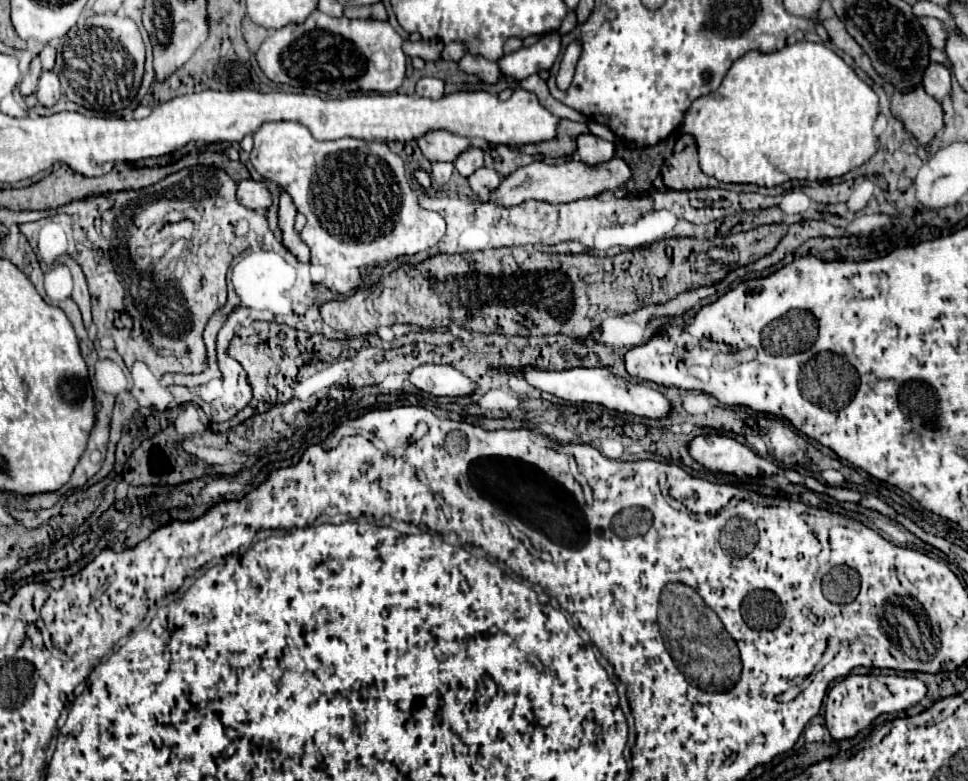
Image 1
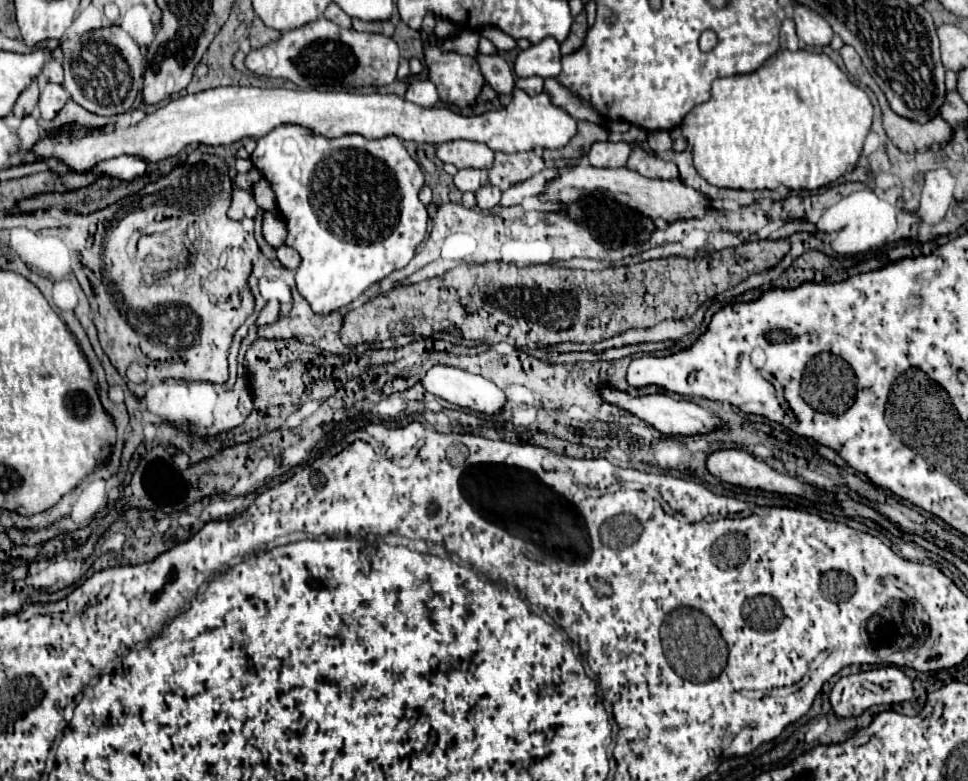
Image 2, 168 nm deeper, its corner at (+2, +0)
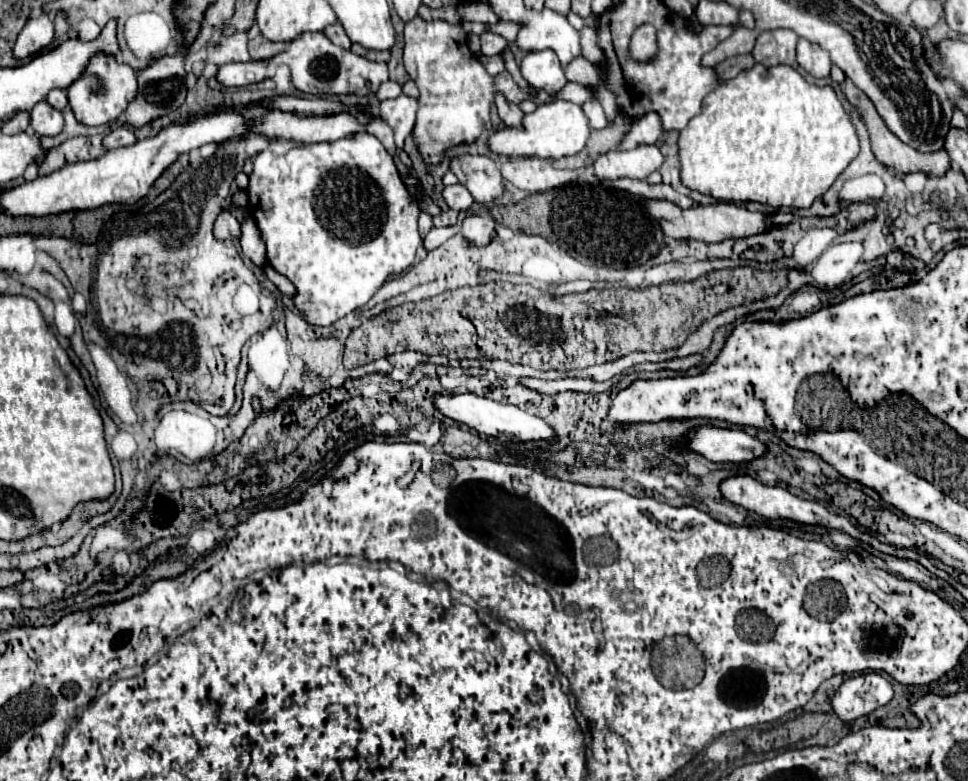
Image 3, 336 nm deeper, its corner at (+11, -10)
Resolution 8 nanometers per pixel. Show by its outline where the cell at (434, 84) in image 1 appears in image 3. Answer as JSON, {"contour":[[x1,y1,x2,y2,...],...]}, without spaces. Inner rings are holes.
{"contour":[[400,94,394,100,384,100,380,104,382,118,386,118,386,122,394,128,394,138,398,148,402,148,404,140,410,136,416,124,416,112,418,112,418,100,406,94]]}

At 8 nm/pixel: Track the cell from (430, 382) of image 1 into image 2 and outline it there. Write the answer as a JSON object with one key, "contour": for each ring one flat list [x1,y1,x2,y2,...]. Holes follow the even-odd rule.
{"contour":[[433,366,421,384,427,392,479,414,501,414,507,404,505,392,493,382,451,366]]}

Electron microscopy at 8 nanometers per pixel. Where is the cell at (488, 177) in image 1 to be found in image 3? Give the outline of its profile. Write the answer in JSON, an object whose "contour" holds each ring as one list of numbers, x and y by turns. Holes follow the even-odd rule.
{"contour":[[470,214,462,222,462,234,470,244,484,246,490,242,494,232,494,218,490,214]]}

